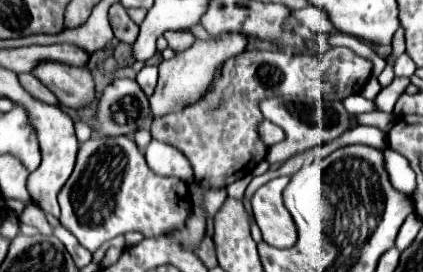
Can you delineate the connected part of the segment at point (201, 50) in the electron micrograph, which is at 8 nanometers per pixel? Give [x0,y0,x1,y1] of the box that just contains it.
[150,33,246,119]

